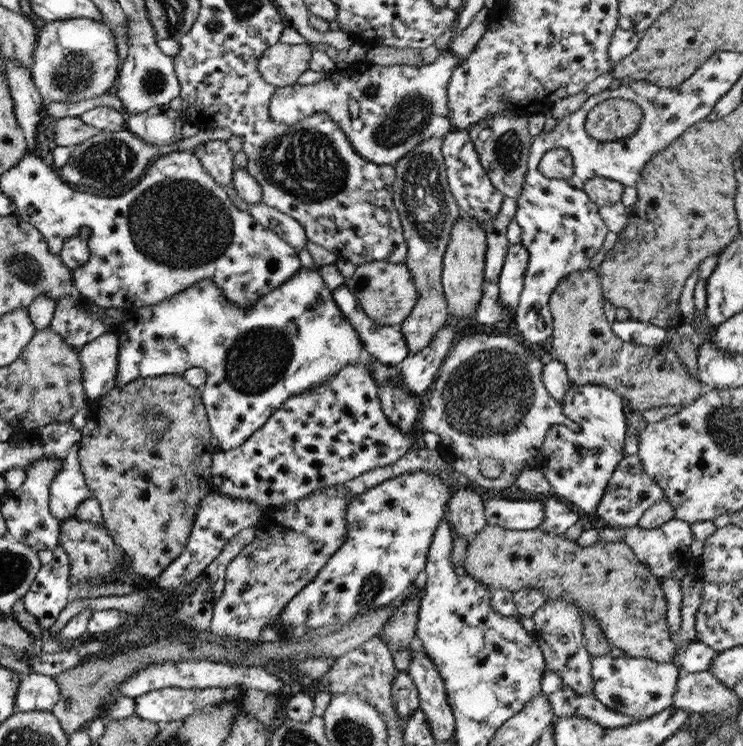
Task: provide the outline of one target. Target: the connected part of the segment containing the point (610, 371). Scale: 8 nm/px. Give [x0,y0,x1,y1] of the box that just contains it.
[549,268,706,411]

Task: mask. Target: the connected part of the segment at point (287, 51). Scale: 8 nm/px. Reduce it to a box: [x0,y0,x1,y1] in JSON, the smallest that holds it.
[258,42,313,88]

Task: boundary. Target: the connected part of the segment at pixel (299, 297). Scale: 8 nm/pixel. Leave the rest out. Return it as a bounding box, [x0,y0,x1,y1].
[115,266,414,452]

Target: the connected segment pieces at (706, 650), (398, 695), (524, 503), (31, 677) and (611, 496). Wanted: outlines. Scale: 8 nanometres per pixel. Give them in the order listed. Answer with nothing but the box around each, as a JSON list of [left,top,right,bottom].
[[675,640,717,673],[392,671,419,722],[484,497,545,531],[15,672,60,712],[594,454,664,528]]

